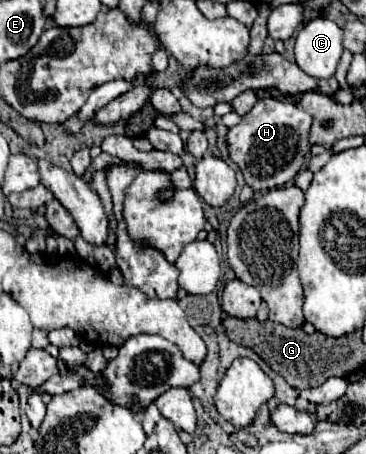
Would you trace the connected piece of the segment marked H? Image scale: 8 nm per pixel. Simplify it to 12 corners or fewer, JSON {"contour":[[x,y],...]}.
{"contour":[[262,99],[228,131],[254,189],[282,187],[308,153],[312,117]]}

